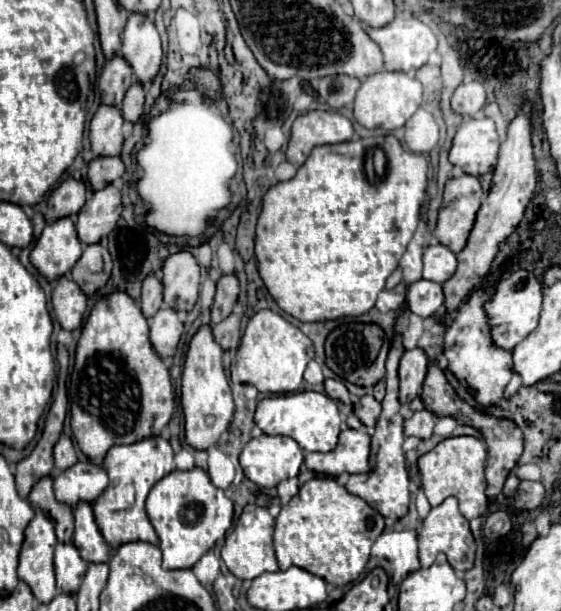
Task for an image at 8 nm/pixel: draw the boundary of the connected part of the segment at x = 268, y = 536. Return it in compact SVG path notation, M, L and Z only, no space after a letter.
M246 506L242 516L238 518L234 530L226 536L222 548L222 560L226 562L228 570L240 580L254 580L264 572L276 572L278 562L272 546L272 532L274 532L274 518L268 514L268 508L260 506Z

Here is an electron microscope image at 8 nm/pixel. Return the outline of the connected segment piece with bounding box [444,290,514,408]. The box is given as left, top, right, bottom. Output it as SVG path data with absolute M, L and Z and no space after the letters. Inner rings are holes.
M478 290L474 292L456 312L454 322L446 330L444 338L444 356L448 358L448 370L468 384L474 400L488 408L492 404L500 404L504 400L504 388L512 378L512 354L508 350L498 348L490 338L490 328L486 322L486 314L482 304L490 298L492 290Z

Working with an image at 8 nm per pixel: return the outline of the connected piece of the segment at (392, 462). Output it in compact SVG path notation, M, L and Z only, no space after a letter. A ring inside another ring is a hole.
M408 308L400 314L396 322L396 340L394 346L388 354L386 360L386 396L382 400L382 414L376 422L376 432L372 436L372 454L370 454L370 472L368 474L356 474L350 476L346 490L354 496L360 496L368 506L372 506L376 512L380 512L384 518L400 520L408 514L408 504L410 504L410 488L408 488L408 474L406 474L406 458L402 452L402 424L404 418L400 414L400 402L398 402L398 360L402 356L402 332L406 330L408 324Z

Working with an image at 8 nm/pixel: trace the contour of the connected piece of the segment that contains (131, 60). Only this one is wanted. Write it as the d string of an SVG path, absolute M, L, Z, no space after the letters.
M132 12L122 32L122 52L140 84L152 80L162 62L160 34L148 14Z

